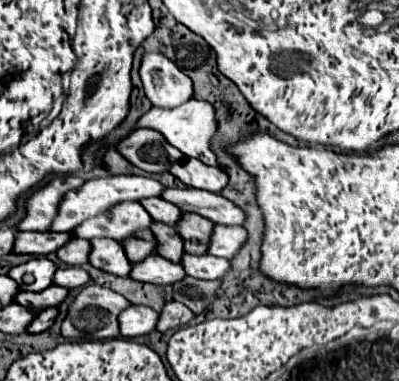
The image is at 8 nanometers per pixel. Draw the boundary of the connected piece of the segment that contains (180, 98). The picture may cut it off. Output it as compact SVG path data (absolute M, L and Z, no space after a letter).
M144 54L140 78L146 96L158 108L176 108L194 98L192 80L164 54Z

